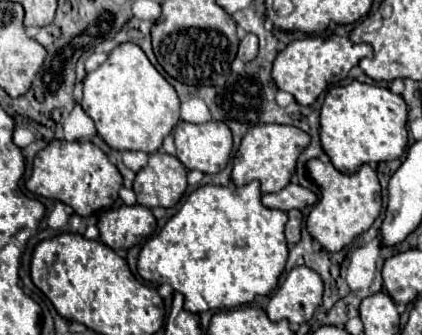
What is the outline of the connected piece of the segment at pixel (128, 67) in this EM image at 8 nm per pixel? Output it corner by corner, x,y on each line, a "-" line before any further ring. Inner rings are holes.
126,42
114,48
108,60
84,78
82,108
96,122
102,140
116,150
156,152
180,120
180,100
168,80
152,66
140,46

